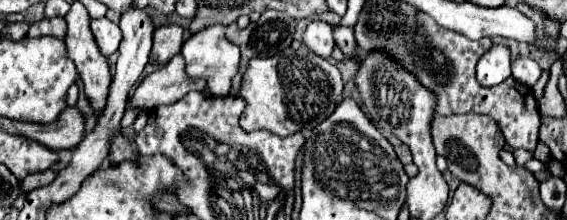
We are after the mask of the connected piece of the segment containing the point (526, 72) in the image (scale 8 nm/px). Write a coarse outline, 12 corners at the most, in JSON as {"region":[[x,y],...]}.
{"region":[[517,57],[511,63],[519,83],[535,85],[541,67],[533,59]]}

